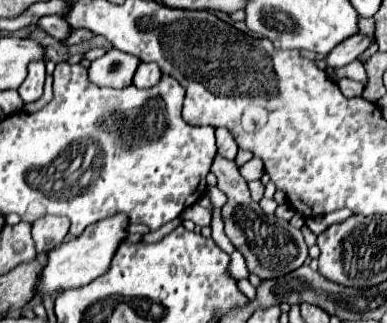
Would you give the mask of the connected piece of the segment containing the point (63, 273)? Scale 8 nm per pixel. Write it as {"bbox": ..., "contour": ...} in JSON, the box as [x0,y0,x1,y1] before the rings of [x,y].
{"bbox":[38,213,130,295],"contour":[[[116,213],[112,217],[106,217],[106,219],[90,225],[78,239],[72,239],[68,243],[62,243],[60,247],[48,251],[48,265],[44,267],[42,281],[38,285],[38,295],[88,285],[90,281],[104,275],[110,269],[110,261],[112,261],[116,249],[128,235],[126,233],[128,225],[130,225],[128,217],[124,213]]]}

